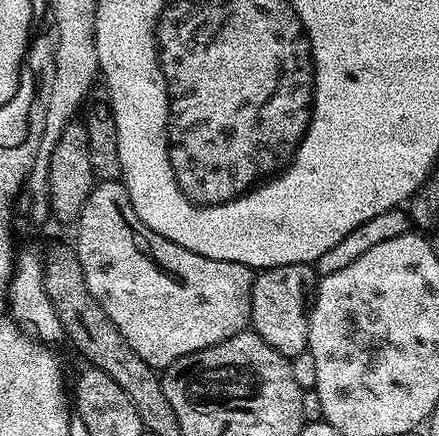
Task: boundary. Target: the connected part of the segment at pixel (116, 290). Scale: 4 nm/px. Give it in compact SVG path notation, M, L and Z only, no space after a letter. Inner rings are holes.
M98 181L89 194L89 199L85 201L75 229L76 256L91 296L102 306L103 312L127 344L147 365L154 368L170 366L175 360L191 352L199 352L240 334L250 325L254 271L238 262L199 256L147 228L147 224L139 220L125 191L124 182Z

